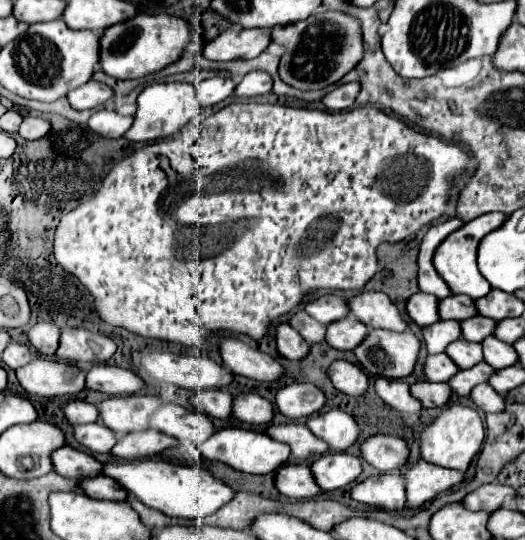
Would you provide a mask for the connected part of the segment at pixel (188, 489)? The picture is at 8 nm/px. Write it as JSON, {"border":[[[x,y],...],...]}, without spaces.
{"border":[[[136,459],[126,463],[106,463],[102,467],[102,473],[118,481],[128,493],[132,493],[144,505],[158,509],[168,517],[204,519],[206,515],[212,515],[234,497],[234,491],[228,485],[214,479],[206,469],[196,465],[178,465],[160,459]]]}

